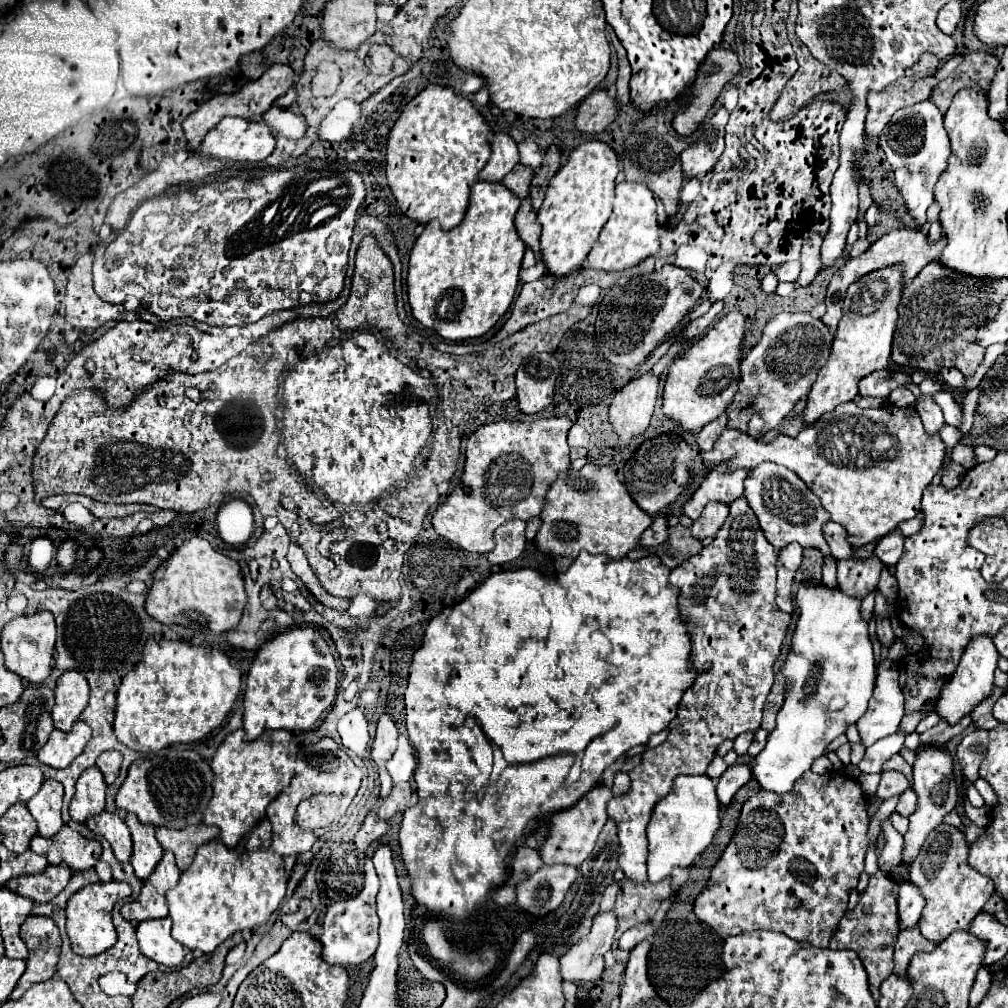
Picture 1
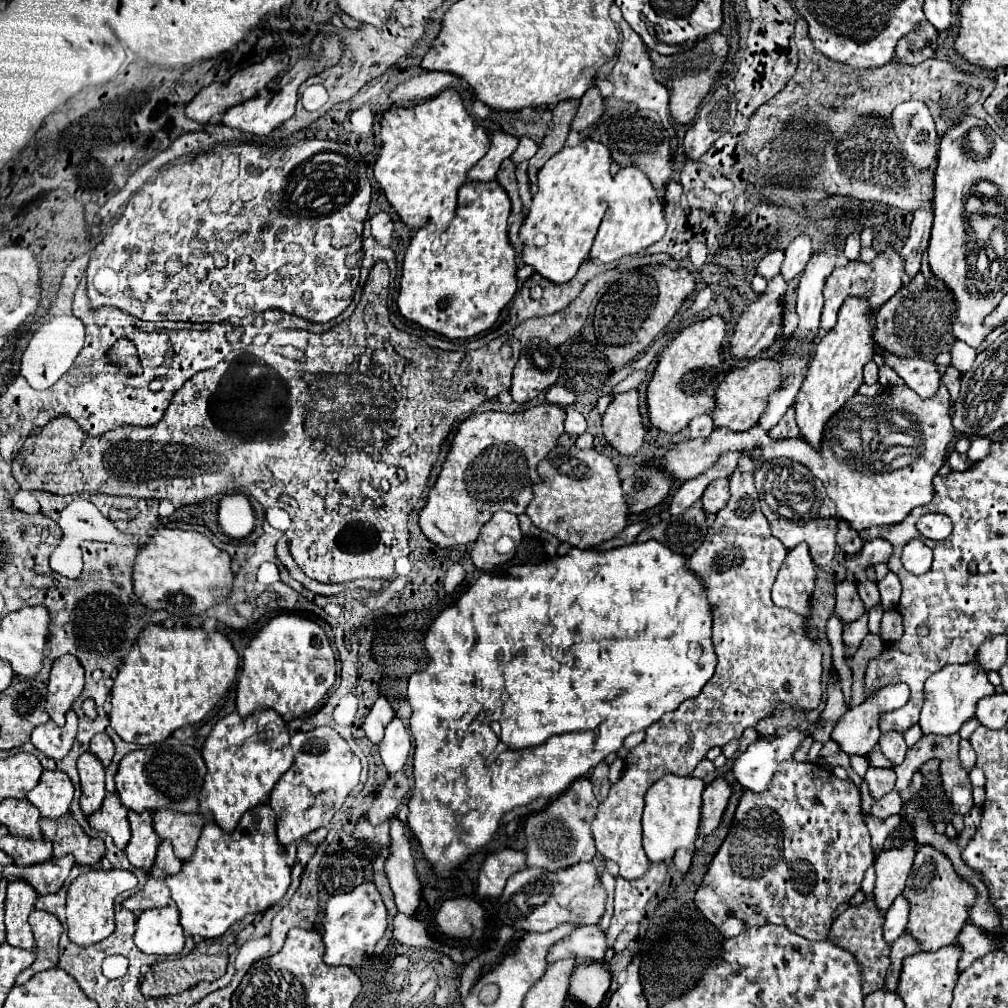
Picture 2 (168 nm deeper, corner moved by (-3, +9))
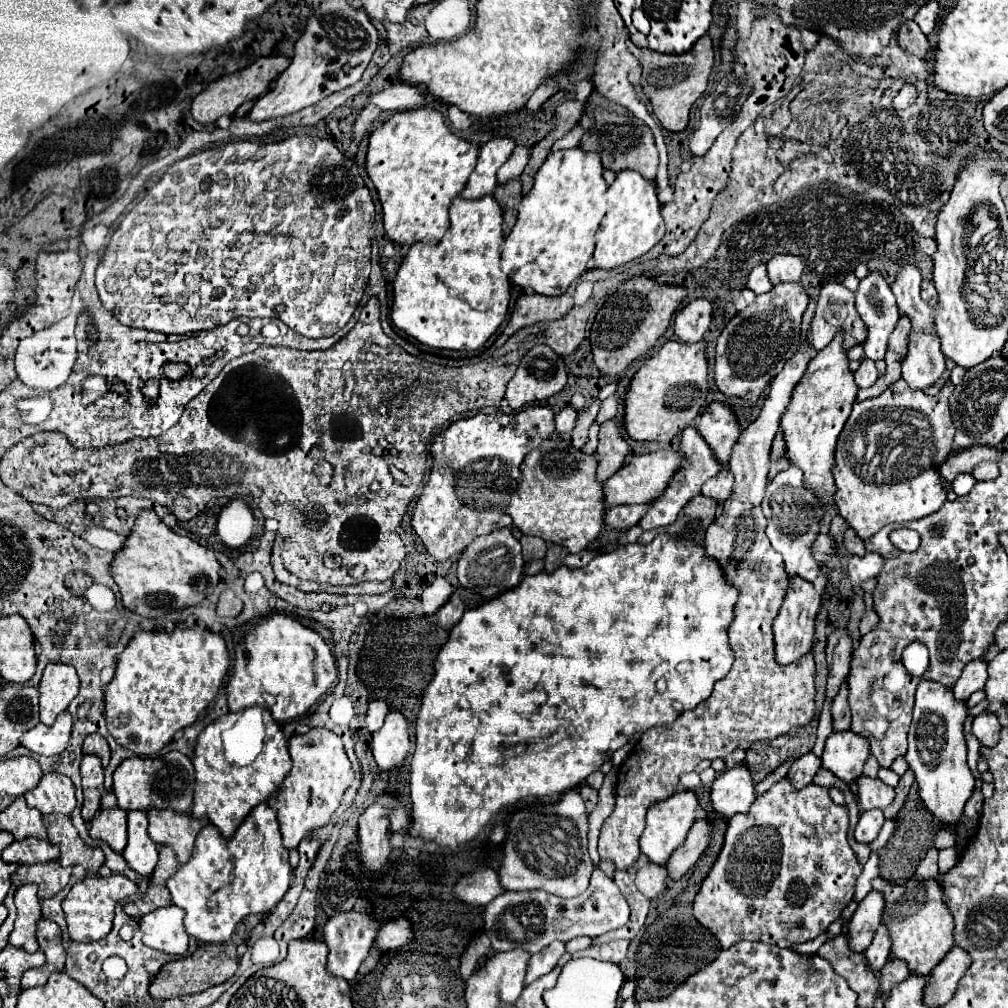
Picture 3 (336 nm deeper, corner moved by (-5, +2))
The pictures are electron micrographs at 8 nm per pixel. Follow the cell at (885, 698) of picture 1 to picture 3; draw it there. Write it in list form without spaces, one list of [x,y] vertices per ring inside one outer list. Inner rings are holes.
[[[833,732],[823,750],[823,768],[831,770],[845,782],[851,782],[863,774],[863,766],[869,758],[869,740],[865,736],[847,732]]]

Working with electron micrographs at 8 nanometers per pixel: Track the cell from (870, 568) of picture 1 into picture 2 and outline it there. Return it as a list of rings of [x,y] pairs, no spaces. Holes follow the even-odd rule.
[[[845,579],[837,583],[837,605],[835,605],[835,615],[843,625],[857,621],[865,613],[863,601],[859,599],[857,585],[853,579]]]

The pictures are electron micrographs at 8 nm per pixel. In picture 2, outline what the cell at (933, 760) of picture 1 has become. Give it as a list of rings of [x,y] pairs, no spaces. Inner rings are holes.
[[[913,839],[905,841],[901,847],[891,851],[881,851],[875,859],[875,889],[873,899],[879,905],[879,911],[885,913],[895,897],[901,895],[903,885],[907,881],[907,873],[911,871],[911,861],[915,857],[917,843]]]

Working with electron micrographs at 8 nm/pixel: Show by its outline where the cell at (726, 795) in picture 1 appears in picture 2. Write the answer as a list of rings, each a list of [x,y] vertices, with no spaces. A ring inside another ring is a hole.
[[[715,779],[713,783],[709,783],[703,791],[703,807],[701,807],[701,825],[699,825],[699,837],[707,837],[711,835],[721,817],[723,811],[727,807],[731,789],[729,783],[725,779]]]

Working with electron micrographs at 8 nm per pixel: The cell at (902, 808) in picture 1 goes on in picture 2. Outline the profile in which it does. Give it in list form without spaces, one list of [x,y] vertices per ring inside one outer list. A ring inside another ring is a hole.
[[[891,791],[885,797],[881,797],[867,813],[873,815],[873,817],[877,817],[877,819],[885,819],[885,817],[895,815],[895,813],[901,813],[901,811],[903,811],[903,807],[901,807],[899,793],[897,791]]]

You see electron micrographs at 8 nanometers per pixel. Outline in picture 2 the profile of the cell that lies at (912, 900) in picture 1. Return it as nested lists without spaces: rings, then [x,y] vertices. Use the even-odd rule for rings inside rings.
[[[901,895],[899,899],[895,899],[895,903],[891,905],[891,909],[885,915],[885,925],[883,925],[883,939],[891,945],[897,937],[901,937],[905,933],[905,925],[907,925],[907,913],[909,913],[909,905],[907,899]]]

